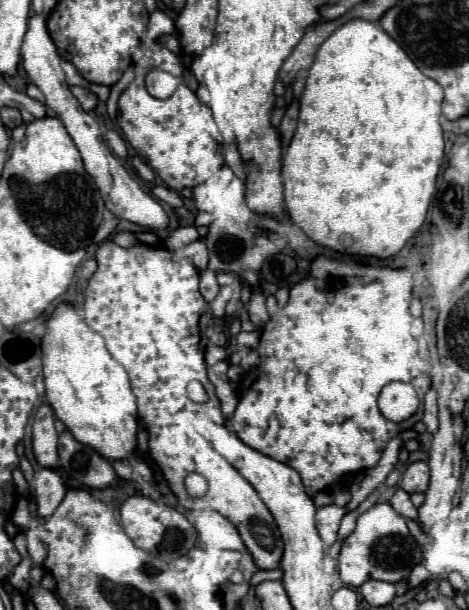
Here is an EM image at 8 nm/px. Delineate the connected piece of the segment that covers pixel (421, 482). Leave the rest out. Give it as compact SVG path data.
M411 462L405 470L399 486L409 494L425 492L429 486L429 466L425 462Z

